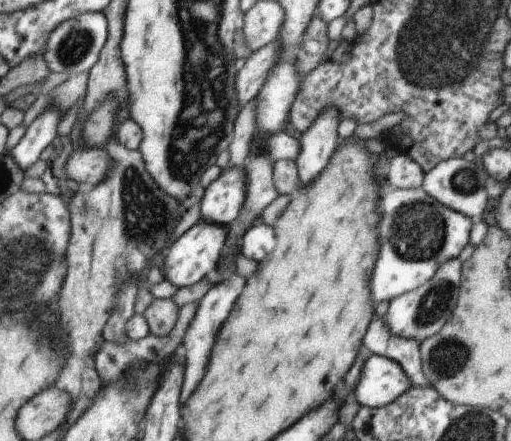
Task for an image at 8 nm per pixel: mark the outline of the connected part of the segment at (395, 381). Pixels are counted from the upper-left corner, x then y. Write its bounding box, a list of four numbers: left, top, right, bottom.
[354,354,412,409]

